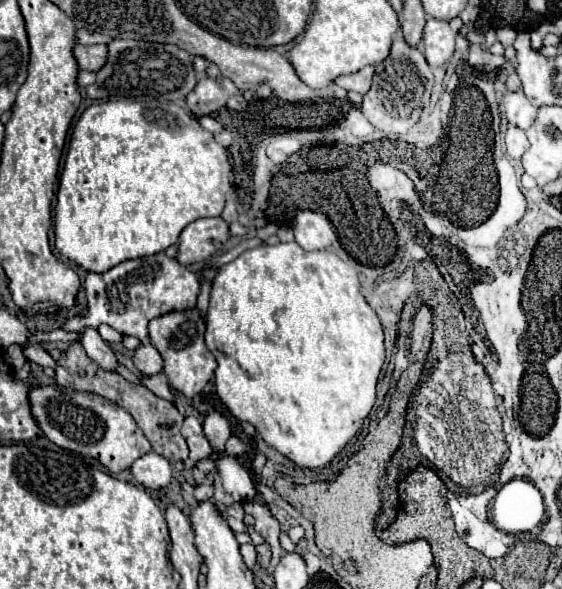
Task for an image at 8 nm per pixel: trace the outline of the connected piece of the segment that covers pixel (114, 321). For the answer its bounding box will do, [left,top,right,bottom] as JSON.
[84,253,200,341]

